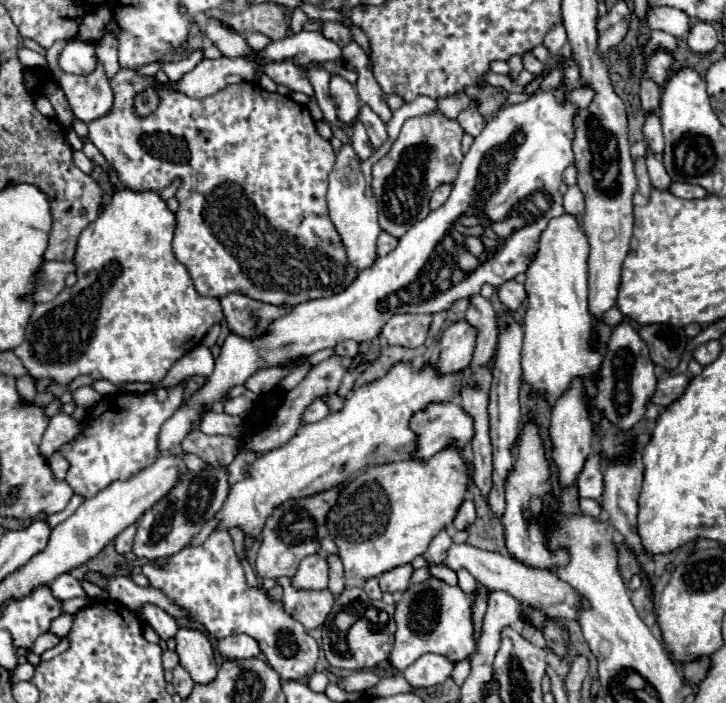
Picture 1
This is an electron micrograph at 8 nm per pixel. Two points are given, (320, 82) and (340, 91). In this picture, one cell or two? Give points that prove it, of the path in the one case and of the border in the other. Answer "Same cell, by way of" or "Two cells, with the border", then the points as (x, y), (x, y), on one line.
Two cells, with the border (333, 74), (329, 88), (331, 98), (337, 109), (339, 122), (351, 127)

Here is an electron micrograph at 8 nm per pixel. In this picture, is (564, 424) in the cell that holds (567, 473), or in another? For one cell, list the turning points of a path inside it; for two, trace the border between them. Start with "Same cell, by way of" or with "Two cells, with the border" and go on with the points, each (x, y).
Same cell, by way of (568, 449)

